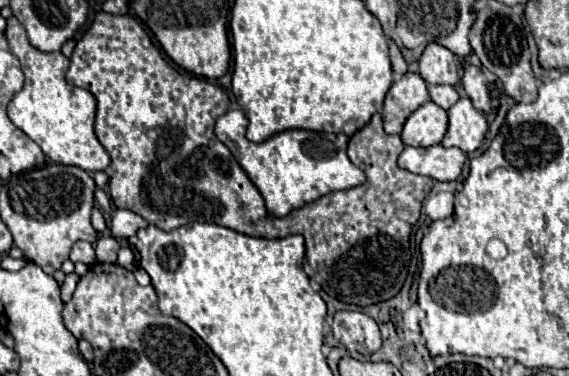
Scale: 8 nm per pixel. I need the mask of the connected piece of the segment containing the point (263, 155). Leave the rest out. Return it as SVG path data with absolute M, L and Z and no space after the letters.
M241 110L225 112L215 124L215 136L231 150L249 180L261 192L269 214L281 218L333 190L355 188L365 182L365 174L347 158L347 134L327 134L311 130L285 130L255 144L245 138L247 118Z

